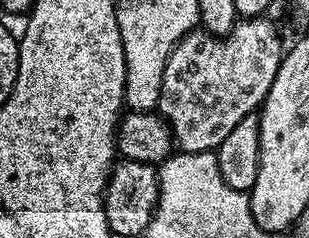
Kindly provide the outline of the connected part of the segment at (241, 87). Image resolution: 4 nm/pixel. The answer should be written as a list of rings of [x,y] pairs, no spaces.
[[[267,18],[240,19],[234,30],[224,37],[212,36],[202,30],[191,31],[183,37],[168,56],[157,101],[158,115],[171,127],[174,147],[183,154],[214,152],[219,148],[233,131],[233,126],[262,105],[273,86],[273,78],[277,78],[284,55],[285,44],[279,41],[278,30]]]

